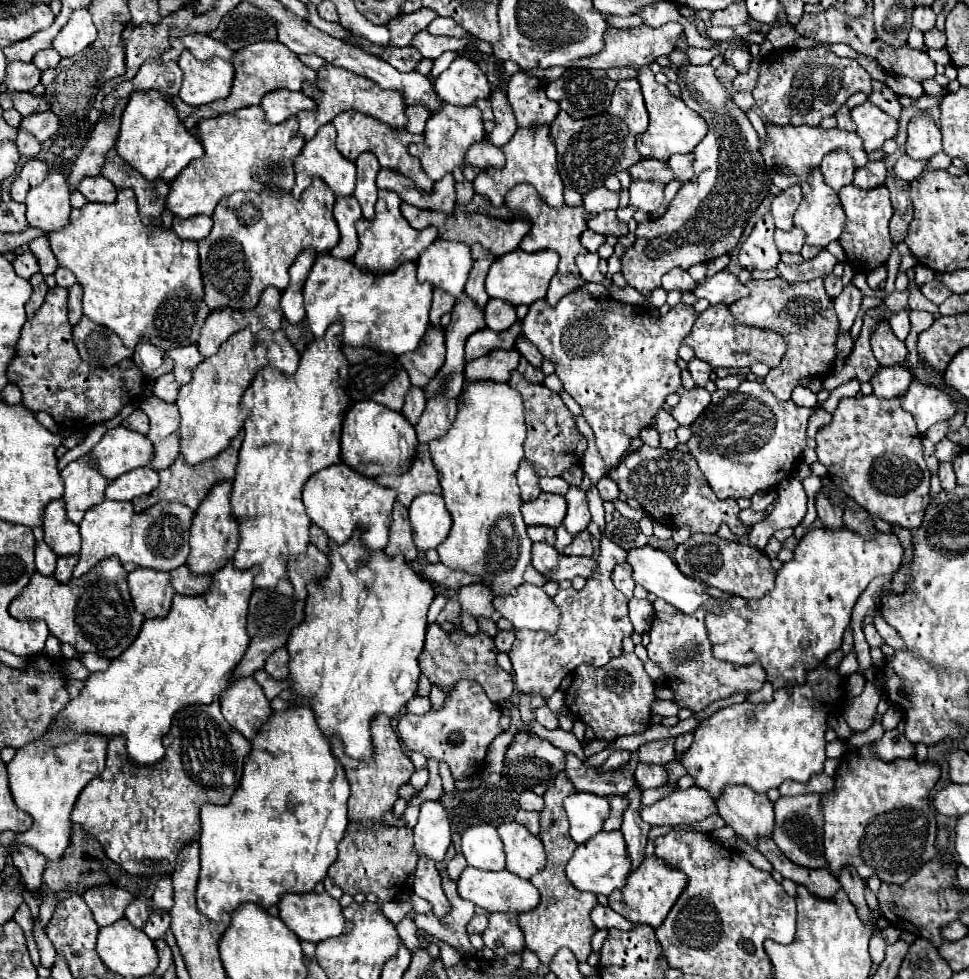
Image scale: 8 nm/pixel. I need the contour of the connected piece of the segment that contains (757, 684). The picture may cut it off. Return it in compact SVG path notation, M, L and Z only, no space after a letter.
M710 602L710 606L702 606L702 610L698 610L698 614L692 616L682 612L656 612L652 628L648 632L650 644L646 646L650 660L664 670L666 684L676 692L674 702L678 706L694 706L694 712L704 710L720 698L730 698L732 694L758 692L766 682L762 666L734 666L722 660L714 660L710 640L704 628L706 610L716 610L714 602Z

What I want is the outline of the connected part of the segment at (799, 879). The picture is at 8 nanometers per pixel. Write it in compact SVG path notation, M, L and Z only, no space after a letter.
M766 840L758 848L770 860L770 864L774 866L774 870L778 870L788 880L792 880L792 882L796 882L800 886L806 886L810 890L810 894L814 894L818 898L824 898L824 900L832 900L836 896L836 892L842 890L840 882L826 868L808 870L808 868L802 868L802 866L796 866L794 862L790 862L778 850L778 846L774 844L774 840Z

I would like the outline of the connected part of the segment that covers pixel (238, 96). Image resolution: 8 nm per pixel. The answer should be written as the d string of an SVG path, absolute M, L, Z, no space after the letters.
M268 40L254 42L254 44L238 50L238 58L234 58L234 70L236 70L236 74L234 74L234 84L232 84L230 96L224 98L224 100L218 100L218 102L196 108L196 114L192 114L192 118L188 118L184 122L184 126L194 130L194 126L202 118L214 118L214 116L234 112L234 110L240 110L240 108L258 106L262 96L268 94L268 92L274 92L274 90L280 90L280 88L302 90L304 82L310 82L310 84L316 82L316 72L310 70L308 66L304 66L292 50L288 50L280 42L268 42Z

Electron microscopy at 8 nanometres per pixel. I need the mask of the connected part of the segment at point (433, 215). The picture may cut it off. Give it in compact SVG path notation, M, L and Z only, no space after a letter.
M402 204L402 216L408 220L408 224L416 230L424 230L428 226L438 228L438 234L442 240L458 240L466 246L474 246L480 244L484 250L488 250L492 256L504 256L512 250L518 248L518 242L530 232L530 220L522 218L522 220L496 220L496 218L486 218L480 214L464 214L464 212L456 212L456 214L438 214L434 210L414 210L414 206L406 206Z

